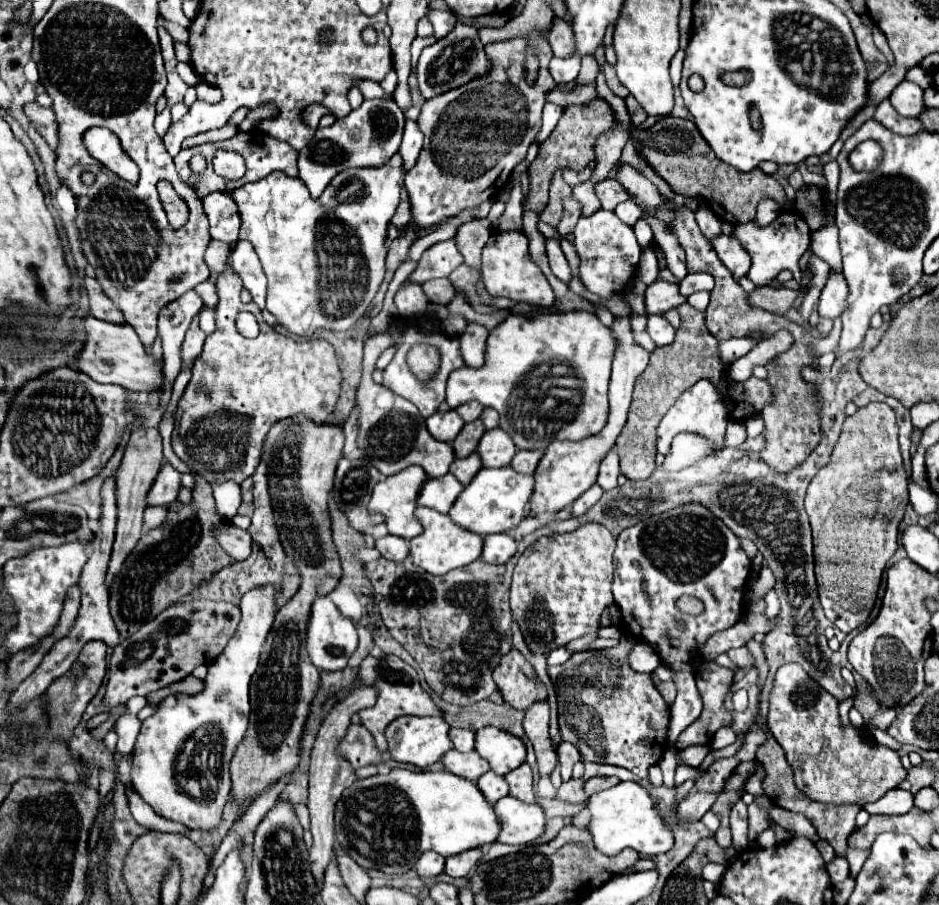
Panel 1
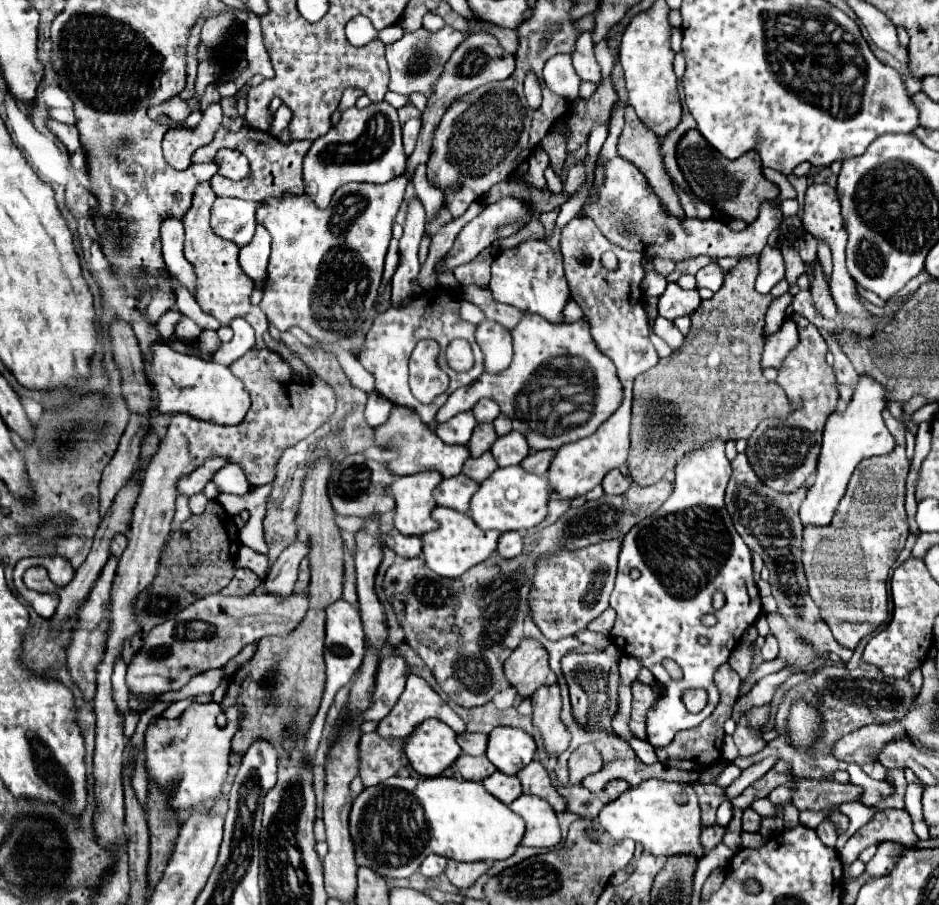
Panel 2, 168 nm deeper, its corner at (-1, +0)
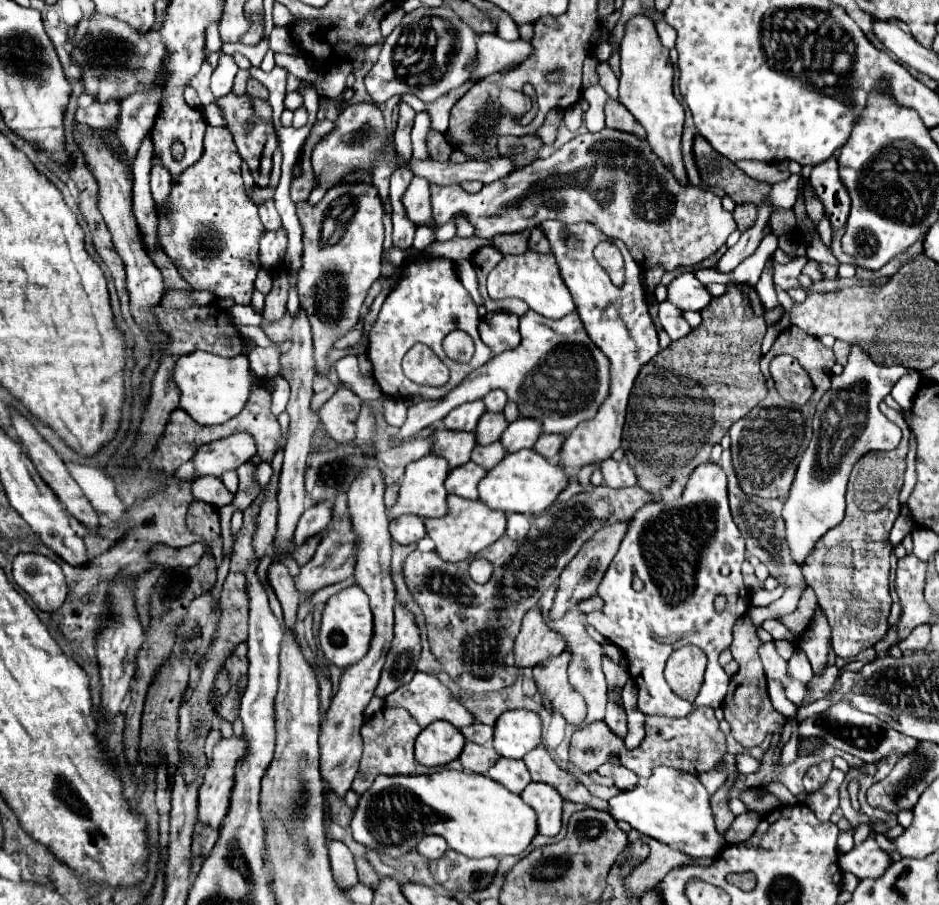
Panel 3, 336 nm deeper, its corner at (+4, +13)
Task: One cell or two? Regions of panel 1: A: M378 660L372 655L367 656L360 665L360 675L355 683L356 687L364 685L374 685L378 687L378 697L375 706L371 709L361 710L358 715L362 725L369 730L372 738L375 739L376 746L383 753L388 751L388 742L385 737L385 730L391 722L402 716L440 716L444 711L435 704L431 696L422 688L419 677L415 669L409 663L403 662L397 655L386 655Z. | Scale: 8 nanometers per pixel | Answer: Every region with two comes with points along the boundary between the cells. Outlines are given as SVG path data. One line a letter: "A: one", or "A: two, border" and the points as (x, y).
A: one

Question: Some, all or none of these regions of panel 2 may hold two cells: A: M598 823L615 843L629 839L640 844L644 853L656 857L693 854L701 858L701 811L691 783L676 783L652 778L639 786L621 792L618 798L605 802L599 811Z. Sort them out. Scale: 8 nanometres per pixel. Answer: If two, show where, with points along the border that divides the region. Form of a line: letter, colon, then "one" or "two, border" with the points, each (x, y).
A: one

